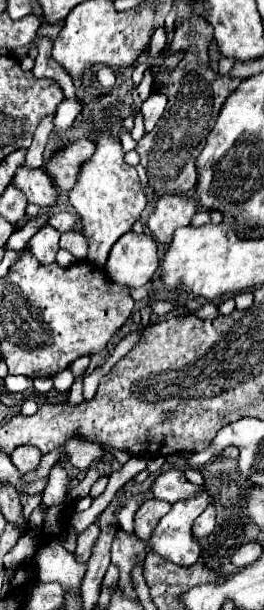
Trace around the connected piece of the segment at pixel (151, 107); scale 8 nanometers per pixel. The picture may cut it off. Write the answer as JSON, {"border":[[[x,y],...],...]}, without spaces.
{"border":[[[155,92],[153,96],[149,96],[143,106],[141,106],[141,112],[145,116],[145,132],[151,132],[151,128],[157,124],[157,120],[161,118],[163,110],[167,106],[167,96],[161,94],[161,92]]]}

